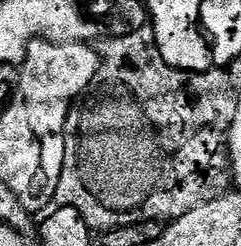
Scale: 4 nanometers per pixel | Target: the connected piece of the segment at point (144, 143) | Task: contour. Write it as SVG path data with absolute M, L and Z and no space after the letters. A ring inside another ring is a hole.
M147 26L107 41L100 48L97 74L74 101L66 119L64 166L54 204L60 208L80 210L91 230L128 226L145 220L173 221L184 211L181 196L186 188L182 180L192 179L199 171L197 162L190 160L192 152L202 158L217 157L220 149L212 146L212 142L196 128L196 122L192 122L192 114L196 112L184 110L188 98L180 76L186 73L186 69L174 68L163 58L154 41L153 27Z

